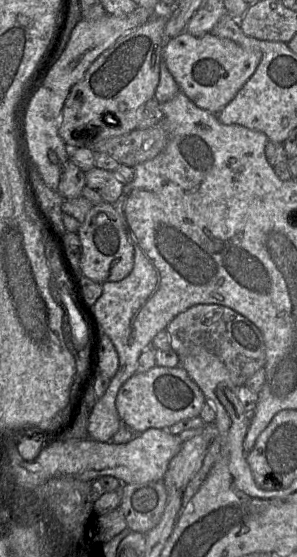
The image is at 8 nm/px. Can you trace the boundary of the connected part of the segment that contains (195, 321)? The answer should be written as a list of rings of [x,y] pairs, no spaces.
[[[198,304],[178,314],[165,330],[171,337],[171,349],[176,353],[184,346],[203,346],[225,365],[233,383],[245,385],[259,369],[265,367],[265,342],[259,328],[243,315],[218,304]]]

